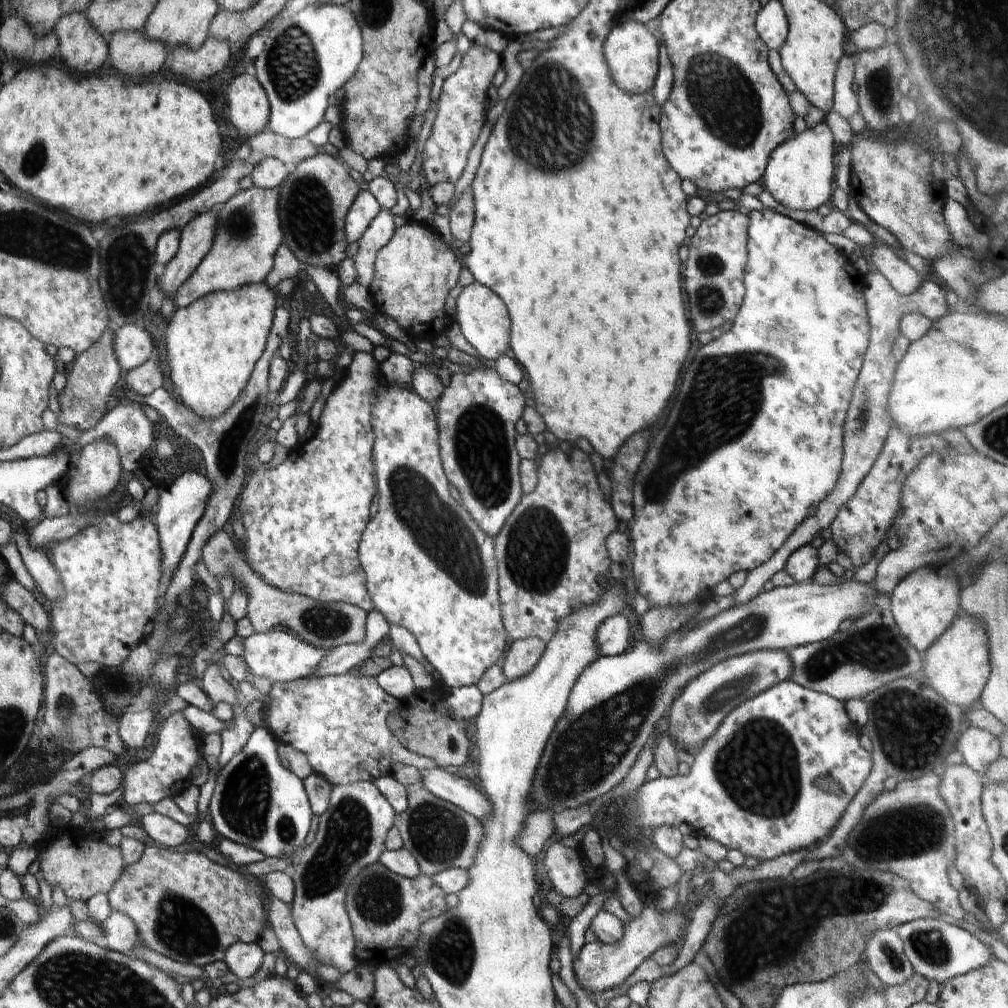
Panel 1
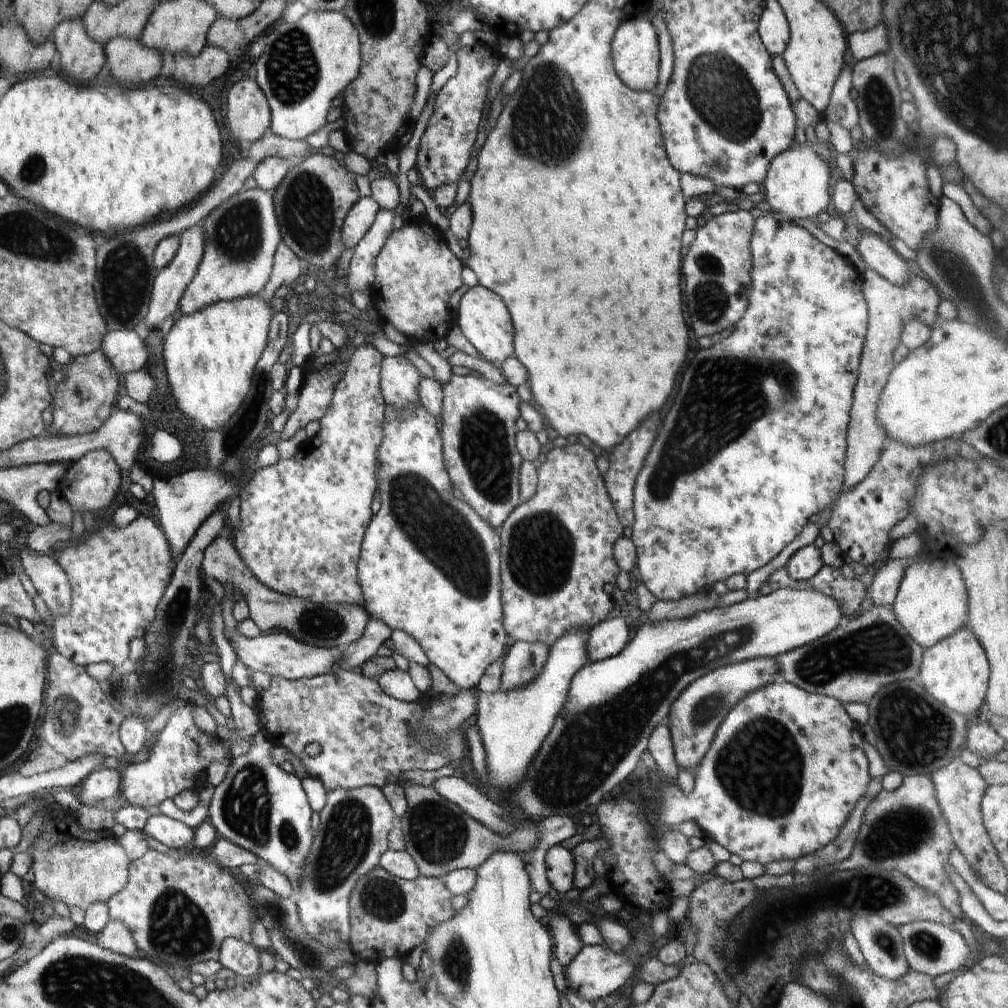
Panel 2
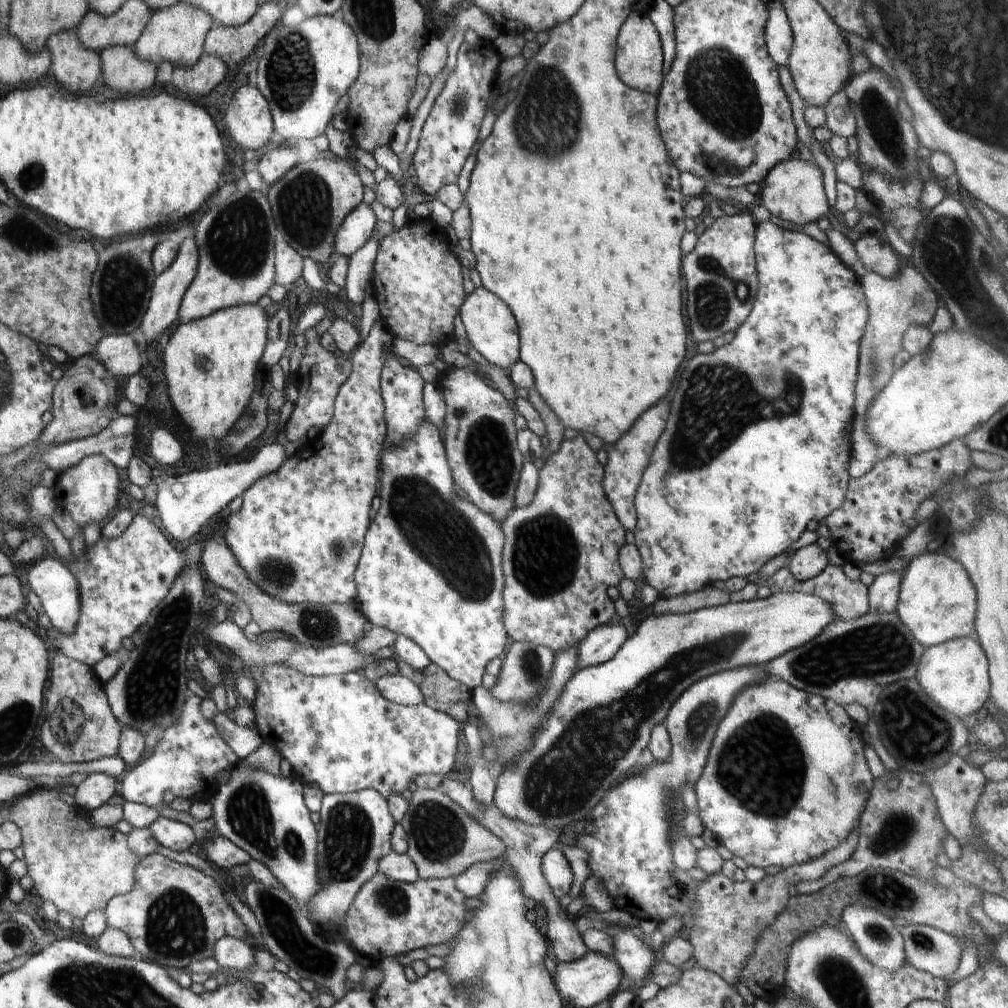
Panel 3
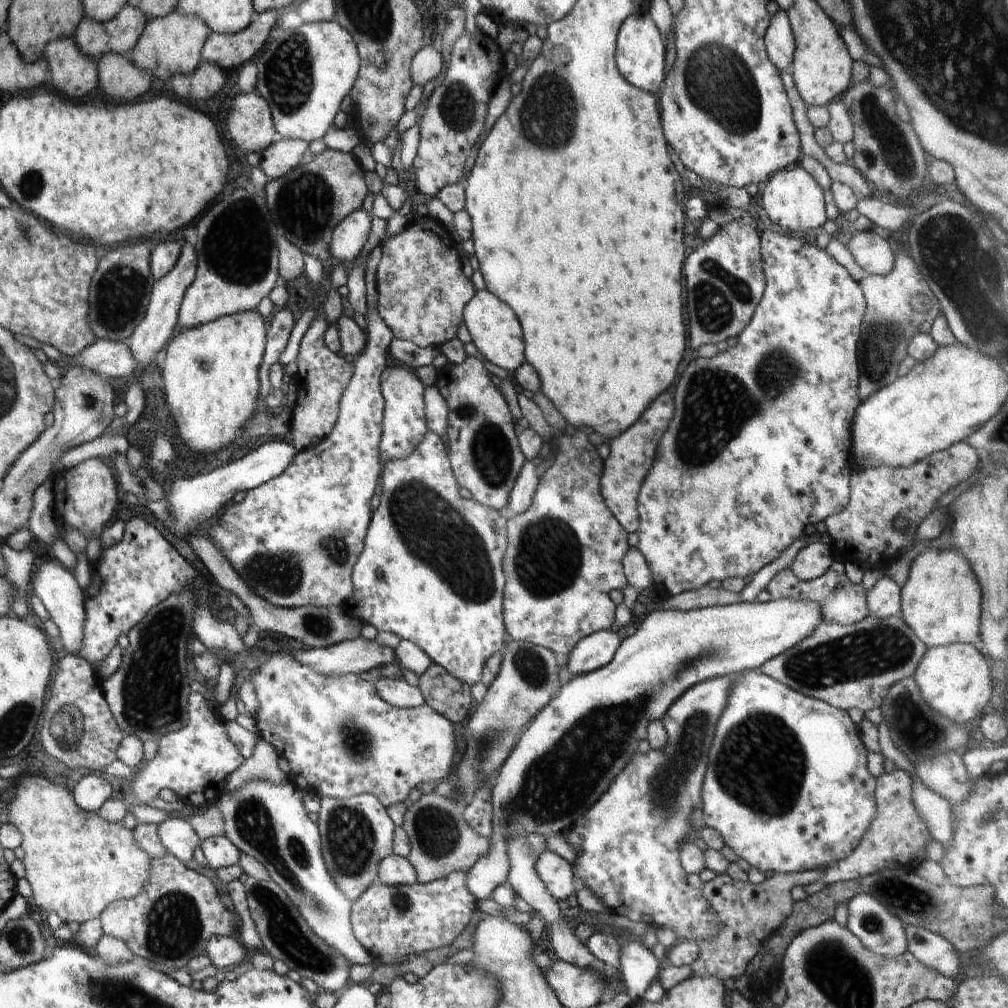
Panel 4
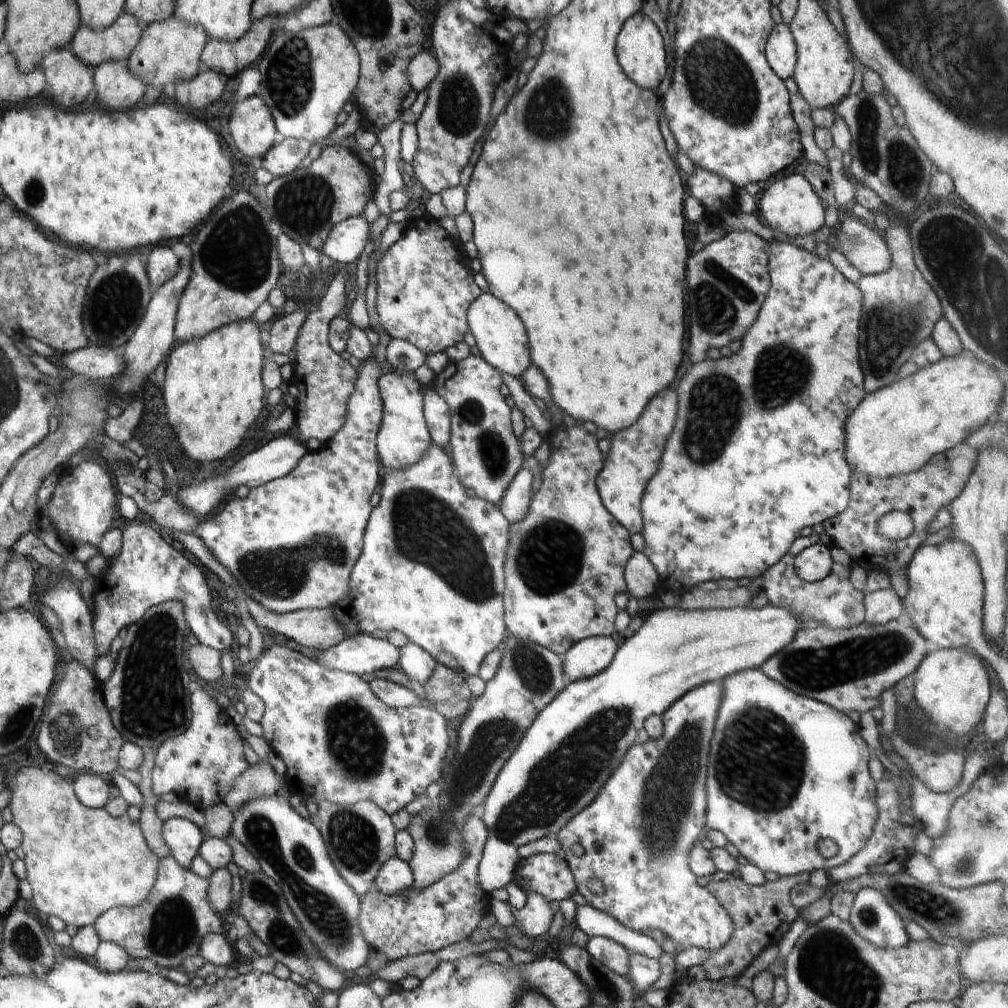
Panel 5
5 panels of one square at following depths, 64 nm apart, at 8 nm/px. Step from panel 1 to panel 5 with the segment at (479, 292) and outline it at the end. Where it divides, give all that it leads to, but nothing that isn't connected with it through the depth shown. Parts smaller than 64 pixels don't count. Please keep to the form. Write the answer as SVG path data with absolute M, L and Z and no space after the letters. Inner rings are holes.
M481 292L480 297L468 308L467 324L474 335L482 359L494 369L519 378L531 365L528 354L528 338L520 318L491 293Z

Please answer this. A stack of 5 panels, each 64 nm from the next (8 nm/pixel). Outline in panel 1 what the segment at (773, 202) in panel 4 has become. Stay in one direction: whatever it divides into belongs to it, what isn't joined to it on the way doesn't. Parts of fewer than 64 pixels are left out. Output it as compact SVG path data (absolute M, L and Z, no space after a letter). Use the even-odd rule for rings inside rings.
M824 120L812 129L794 133L772 151L761 184L776 202L788 209L817 211L833 194L834 169L834 138Z

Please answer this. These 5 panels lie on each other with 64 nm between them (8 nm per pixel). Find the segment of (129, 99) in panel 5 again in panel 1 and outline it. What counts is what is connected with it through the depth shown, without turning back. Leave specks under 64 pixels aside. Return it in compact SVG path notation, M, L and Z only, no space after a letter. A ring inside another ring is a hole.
M121 30L109 38L112 65L122 76L156 73L164 66L170 53L167 45L150 40L144 33Z

